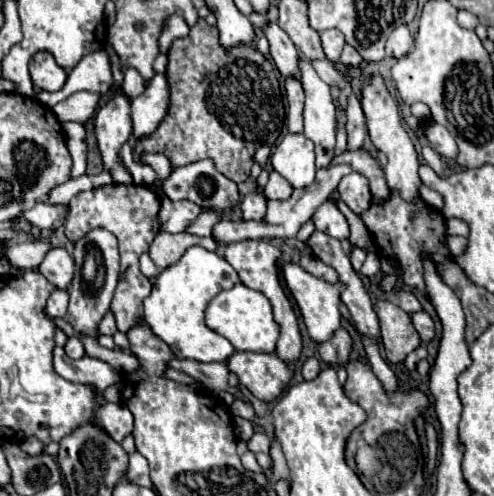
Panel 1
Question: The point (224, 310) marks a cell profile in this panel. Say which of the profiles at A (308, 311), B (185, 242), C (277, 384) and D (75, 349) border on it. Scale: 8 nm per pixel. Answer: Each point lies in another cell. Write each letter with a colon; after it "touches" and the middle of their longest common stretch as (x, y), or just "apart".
A: apart
B: apart
C: touches (254, 351)
D: apart

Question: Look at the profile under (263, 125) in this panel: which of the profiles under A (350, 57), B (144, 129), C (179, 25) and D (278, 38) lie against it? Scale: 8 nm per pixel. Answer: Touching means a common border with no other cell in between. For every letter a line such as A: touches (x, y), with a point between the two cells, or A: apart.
A: apart
B: touches (165, 114)
C: touches (177, 38)
D: touches (274, 65)

